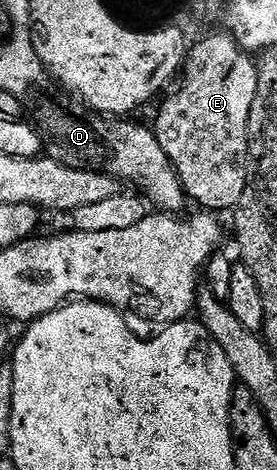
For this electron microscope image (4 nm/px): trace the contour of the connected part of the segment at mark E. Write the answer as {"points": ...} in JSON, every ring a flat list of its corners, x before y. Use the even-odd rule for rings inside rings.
{"points":[[220,30,214,36,205,36,197,45,188,49,183,71,180,73,181,85,174,96,169,96,157,112,155,131,157,141,173,163,173,169,181,179,186,197,197,203,198,209,214,214,228,213,236,209,249,173,249,119,251,102,255,102,257,89,257,60,246,52,228,31]]}

